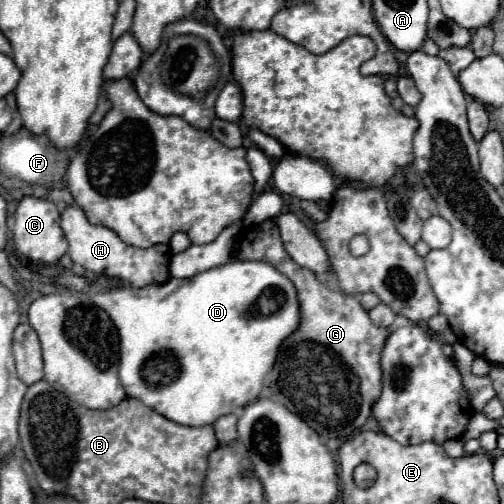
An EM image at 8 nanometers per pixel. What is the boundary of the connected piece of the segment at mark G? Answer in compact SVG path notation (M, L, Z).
M262 221L258 225L244 227L234 243L234 257L240 261L262 261L284 273L296 287L298 303L300 303L300 325L298 329L284 339L280 345L278 359L274 369L268 373L266 383L272 389L272 399L282 403L288 411L302 417L316 433L324 439L330 437L350 437L360 431L360 427L370 417L372 403L380 397L382 391L382 371L380 371L380 347L384 347L384 339L388 337L388 329L376 327L368 311L360 305L360 301L352 295L342 295L324 285L314 271L296 265L290 255L284 251L278 225L274 221Z

